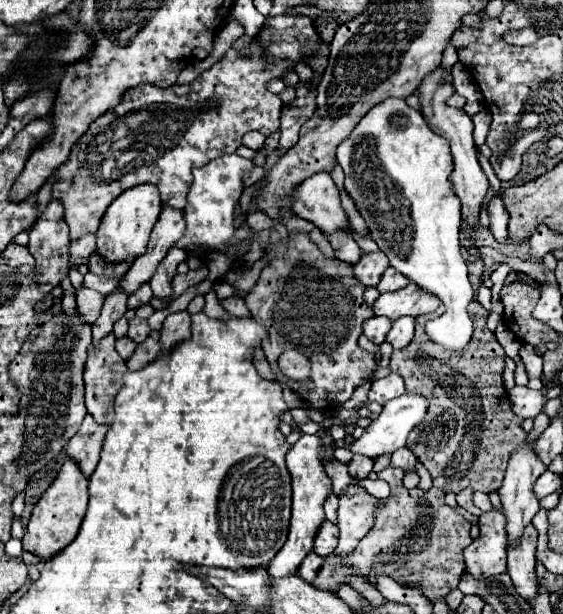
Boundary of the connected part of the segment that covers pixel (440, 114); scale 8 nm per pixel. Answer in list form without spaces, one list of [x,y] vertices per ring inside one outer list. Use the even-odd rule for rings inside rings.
[[[437,68],[435,72],[431,72],[423,84],[419,86],[419,98],[421,98],[421,106],[423,106],[423,118],[427,120],[429,128],[447,138],[449,144],[451,144],[451,154],[453,154],[453,162],[455,162],[455,170],[453,174],[449,176],[449,182],[451,182],[451,188],[453,188],[453,194],[459,196],[461,204],[463,204],[463,220],[465,224],[475,230],[477,228],[477,222],[479,222],[479,214],[483,210],[483,204],[485,204],[485,198],[487,198],[487,190],[489,190],[489,180],[485,176],[485,172],[481,170],[479,166],[479,160],[477,160],[477,154],[475,154],[475,142],[473,142],[473,122],[471,118],[463,112],[463,110],[457,110],[457,108],[449,108],[445,104],[445,100],[455,92],[453,90],[453,84],[443,84],[441,82],[443,78],[443,70]]]

